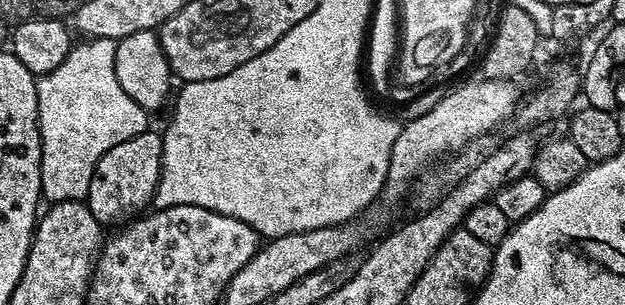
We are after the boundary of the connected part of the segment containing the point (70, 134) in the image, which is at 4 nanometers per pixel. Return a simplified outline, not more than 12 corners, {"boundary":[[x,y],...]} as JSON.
{"boundary":[[118,42],[37,77],[41,196],[85,201],[95,167],[148,130]]}

